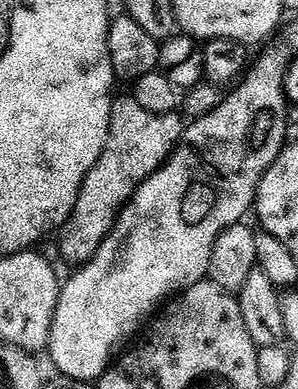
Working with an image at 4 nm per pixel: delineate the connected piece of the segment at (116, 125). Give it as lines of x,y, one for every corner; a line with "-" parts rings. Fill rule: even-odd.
133,95
118,96
114,100
109,120
109,138
103,147
103,155
99,155
95,167
91,167
79,191
73,214
59,233
61,253
67,260
84,263
97,254
137,188
169,160
182,132
183,121
177,113
155,115
147,111
147,107
139,107

